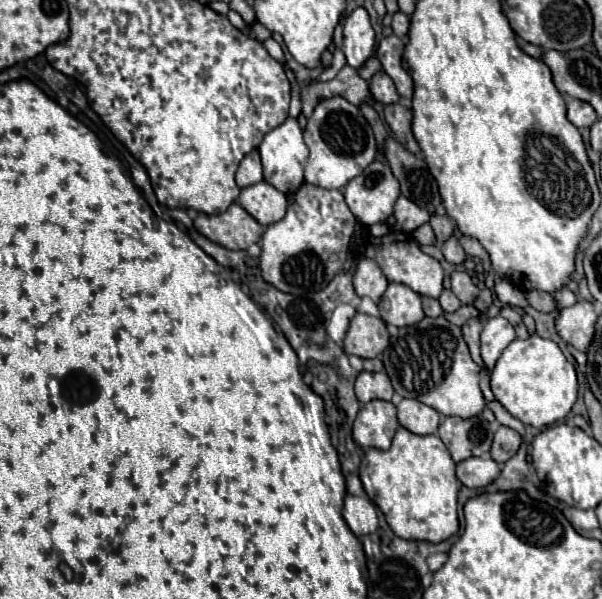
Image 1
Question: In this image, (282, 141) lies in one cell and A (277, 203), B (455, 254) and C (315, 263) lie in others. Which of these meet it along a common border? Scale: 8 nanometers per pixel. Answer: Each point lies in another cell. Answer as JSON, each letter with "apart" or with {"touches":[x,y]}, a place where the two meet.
{"A":{"touches":[275,187]},"B":"apart","C":{"touches":[296,190]}}

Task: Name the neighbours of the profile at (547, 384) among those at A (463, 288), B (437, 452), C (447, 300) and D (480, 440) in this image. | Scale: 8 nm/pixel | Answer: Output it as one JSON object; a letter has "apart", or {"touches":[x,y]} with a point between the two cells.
{"A":"apart","B":"apart","C":"apart","D":"apart"}

